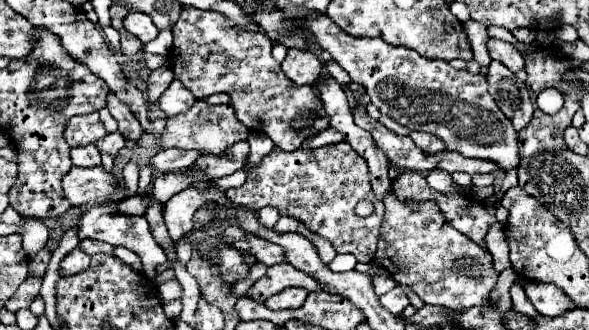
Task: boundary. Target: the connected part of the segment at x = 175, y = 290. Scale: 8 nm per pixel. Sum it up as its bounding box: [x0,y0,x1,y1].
[158,280,182,302]

